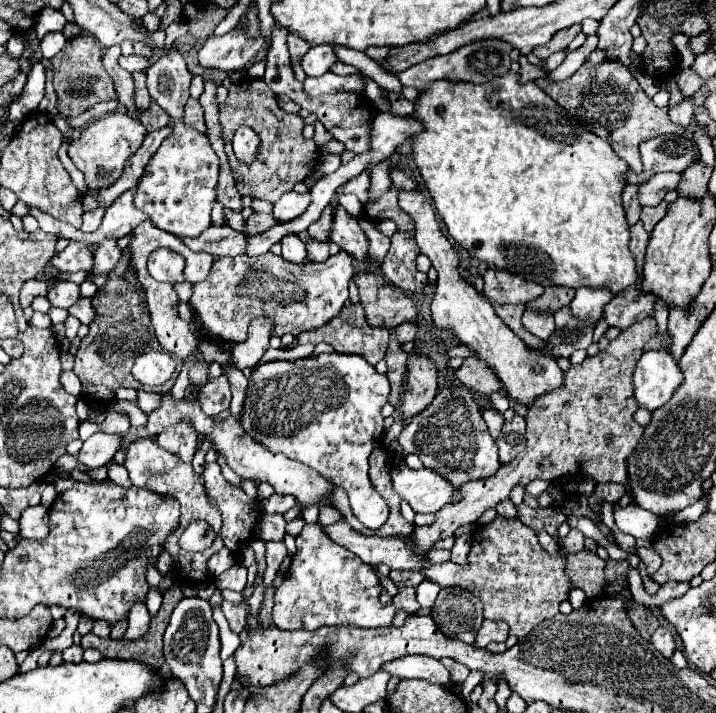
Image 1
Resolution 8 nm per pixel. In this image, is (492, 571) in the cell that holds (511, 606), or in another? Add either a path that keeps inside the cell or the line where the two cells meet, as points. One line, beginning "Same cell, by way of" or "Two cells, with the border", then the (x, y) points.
Same cell, by way of (514, 604)

